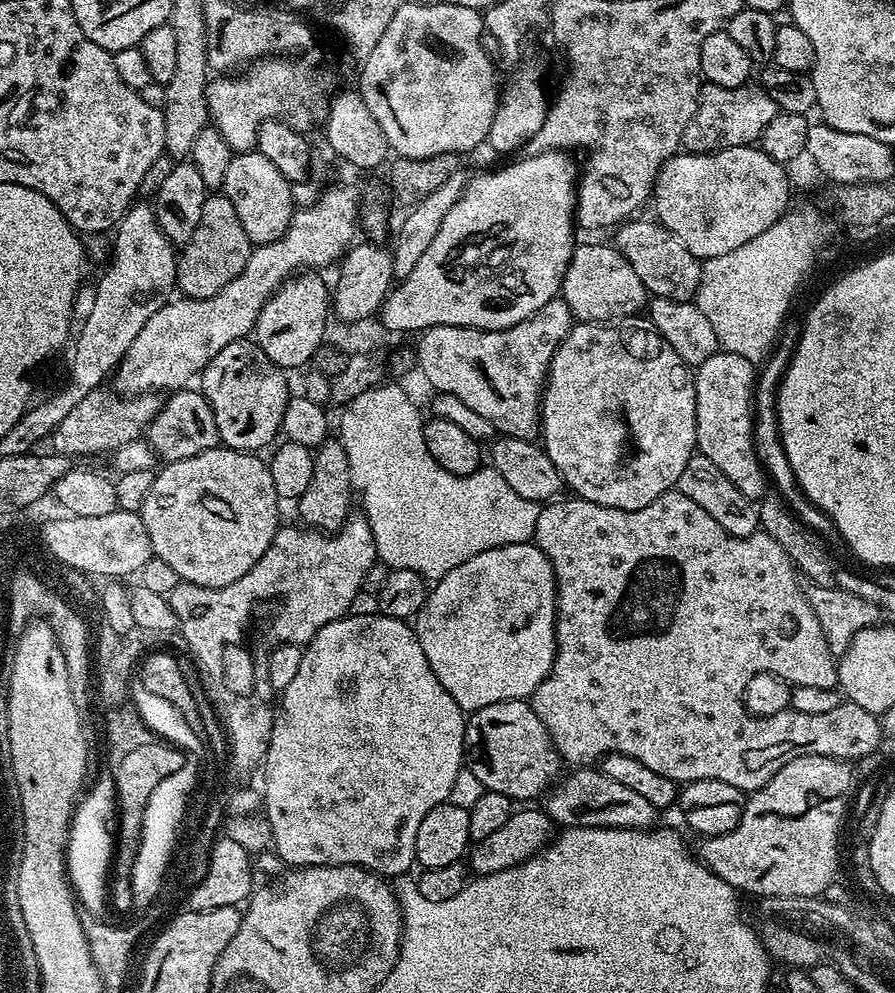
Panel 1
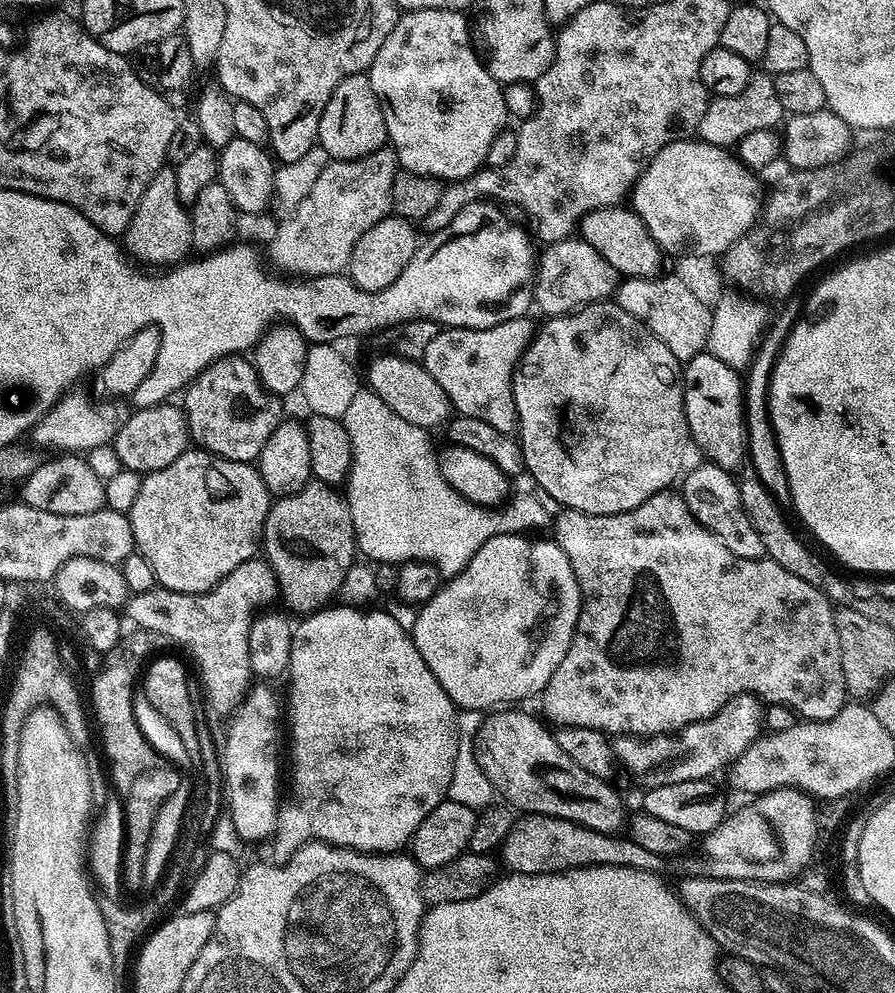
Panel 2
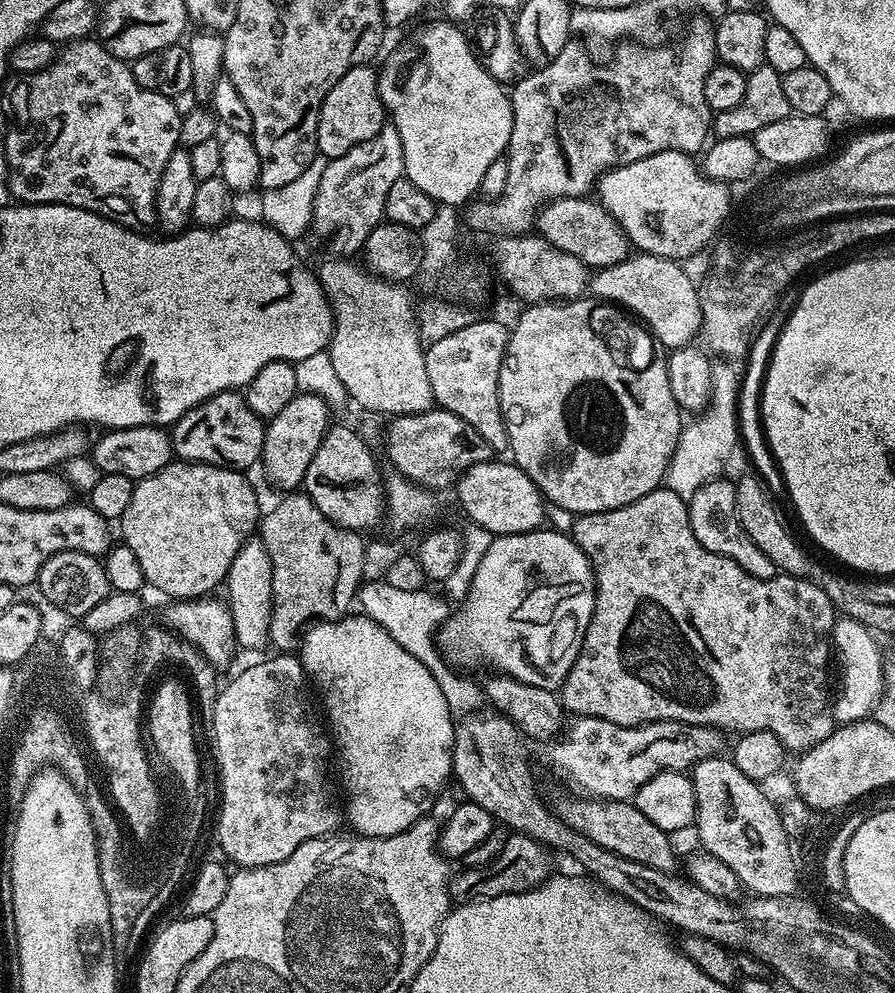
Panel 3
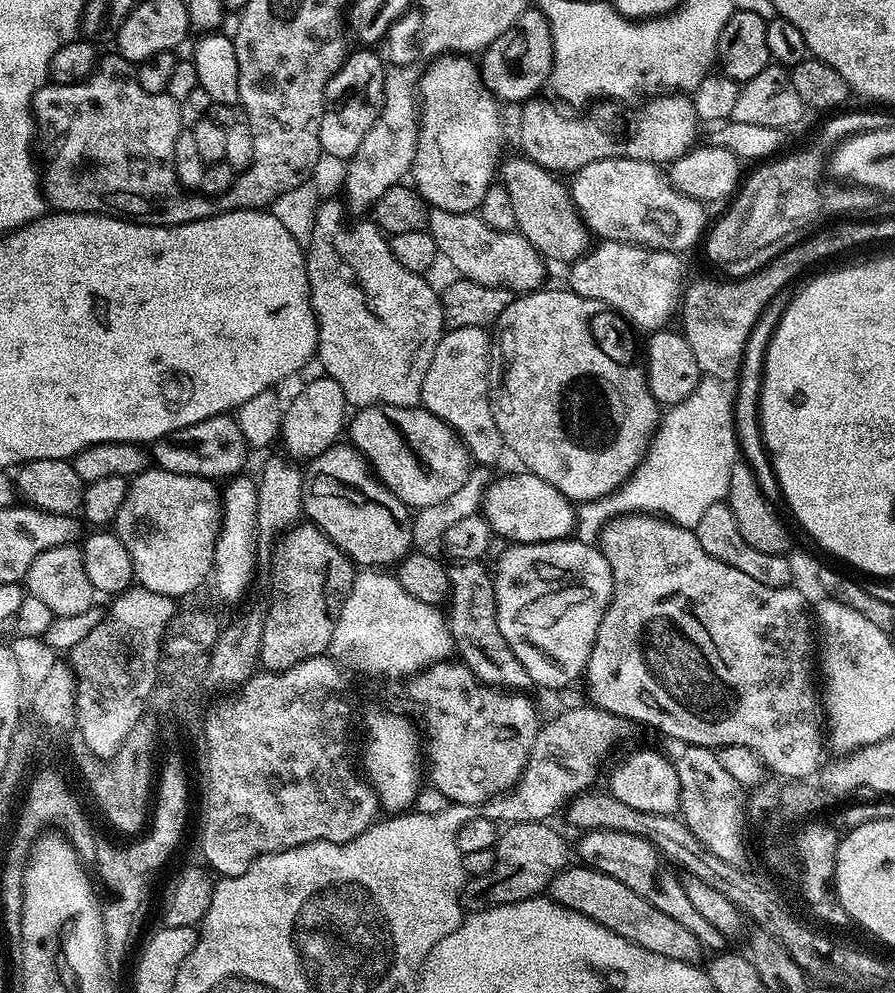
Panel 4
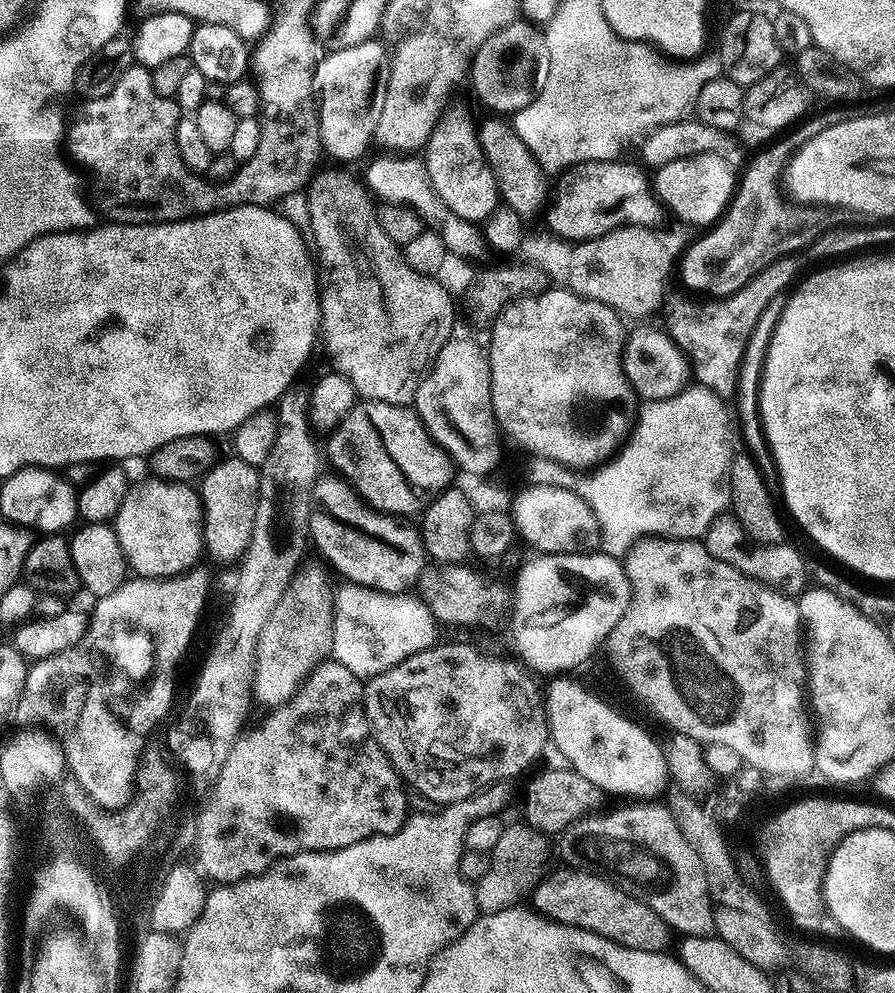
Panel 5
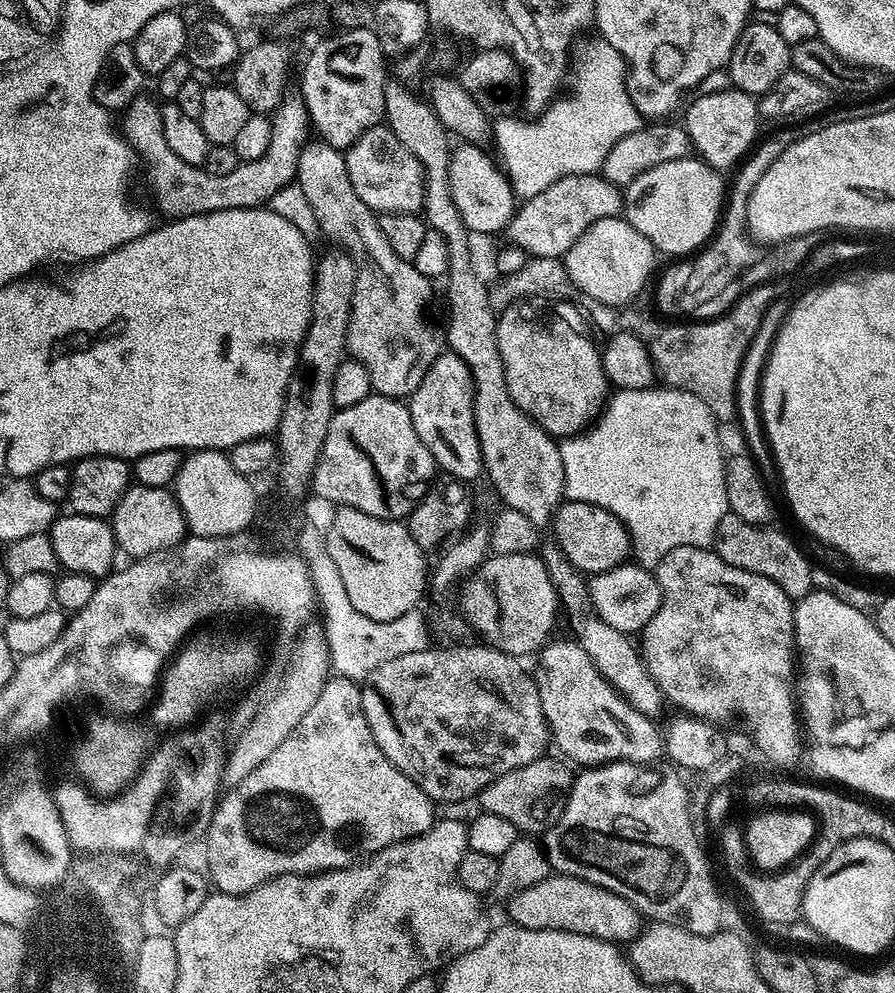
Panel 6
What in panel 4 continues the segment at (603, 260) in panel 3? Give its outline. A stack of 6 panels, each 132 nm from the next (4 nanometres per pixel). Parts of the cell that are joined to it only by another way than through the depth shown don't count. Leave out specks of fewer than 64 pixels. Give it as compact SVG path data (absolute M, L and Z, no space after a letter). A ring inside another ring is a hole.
M517 157L503 161L500 166L500 182L510 195L517 231L547 261L562 262L564 266L575 263L589 251L592 235L572 200L569 187L528 157Z

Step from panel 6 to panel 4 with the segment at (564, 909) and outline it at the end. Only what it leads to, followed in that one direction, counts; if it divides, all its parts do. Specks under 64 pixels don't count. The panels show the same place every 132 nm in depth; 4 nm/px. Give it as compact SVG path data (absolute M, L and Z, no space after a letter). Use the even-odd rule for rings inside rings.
M584 864L569 865L552 880L548 887L551 899L559 904L589 917L591 920L606 926L611 932L618 934L659 957L670 958L671 961L683 964L699 965L704 954L703 944L698 942L686 926L681 925L674 918L667 917L662 910L658 910L644 898L638 898L634 890L610 878L596 869Z

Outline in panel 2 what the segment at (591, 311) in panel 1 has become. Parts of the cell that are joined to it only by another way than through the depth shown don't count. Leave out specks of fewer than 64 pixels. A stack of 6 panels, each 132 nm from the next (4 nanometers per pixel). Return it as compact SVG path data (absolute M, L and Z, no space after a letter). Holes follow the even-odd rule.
M569 238L549 244L541 251L534 277L534 304L541 308L545 317L566 316L586 304L604 302L615 293L618 275L614 266L584 239Z

